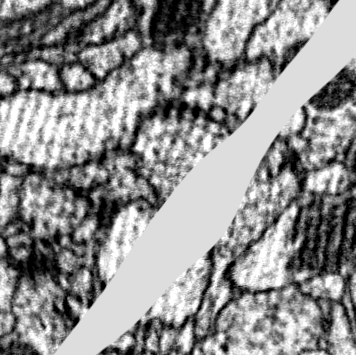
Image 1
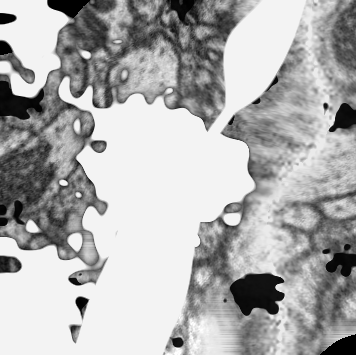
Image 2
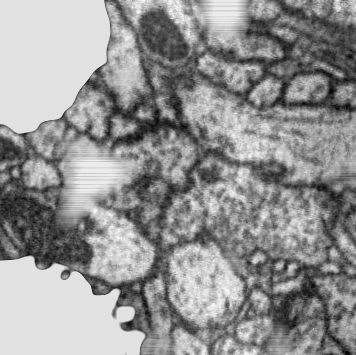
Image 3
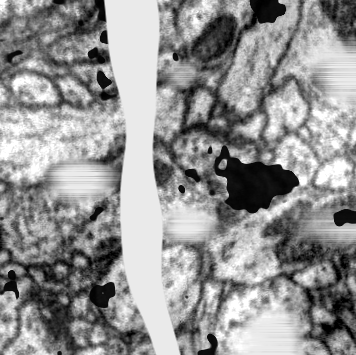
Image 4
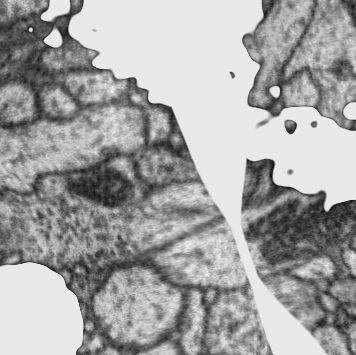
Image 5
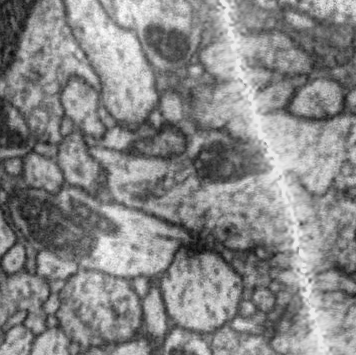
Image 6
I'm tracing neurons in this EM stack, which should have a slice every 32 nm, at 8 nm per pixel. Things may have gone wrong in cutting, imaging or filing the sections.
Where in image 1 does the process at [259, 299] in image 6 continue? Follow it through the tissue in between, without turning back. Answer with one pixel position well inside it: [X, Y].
[82, 282]

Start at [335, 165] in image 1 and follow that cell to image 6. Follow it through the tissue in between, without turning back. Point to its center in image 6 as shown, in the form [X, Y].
[38, 172]

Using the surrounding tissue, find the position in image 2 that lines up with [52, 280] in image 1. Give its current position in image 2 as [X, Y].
[205, 25]

